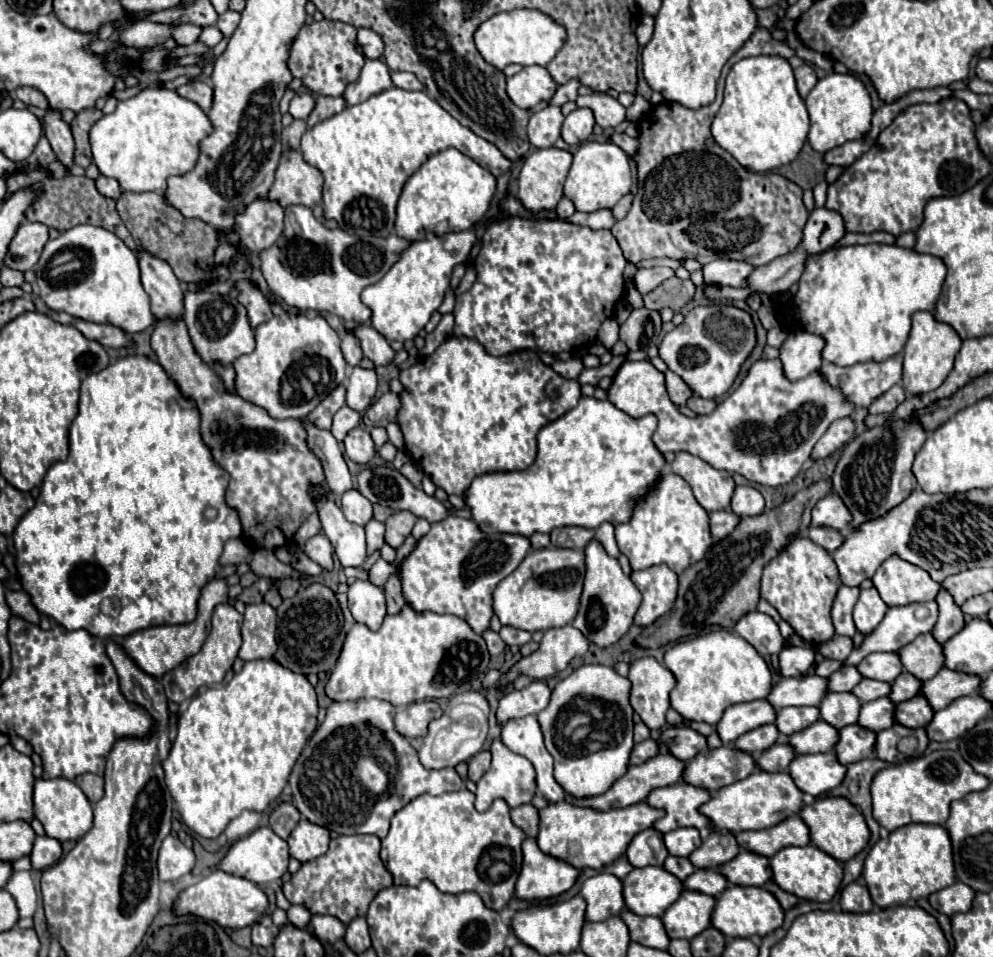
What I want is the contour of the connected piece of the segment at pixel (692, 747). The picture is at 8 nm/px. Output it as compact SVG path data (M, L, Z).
M670 726L662 730L660 744L662 748L666 748L670 754L676 754L676 758L684 762L692 760L700 750L708 746L706 738L688 726Z

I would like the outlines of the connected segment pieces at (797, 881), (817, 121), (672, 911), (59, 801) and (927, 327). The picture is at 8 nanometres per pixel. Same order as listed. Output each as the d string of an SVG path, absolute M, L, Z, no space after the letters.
M808 844L804 848L792 848L790 846L790 848L776 852L770 858L770 868L772 868L772 880L782 890L786 890L798 898L804 898L804 900L828 902L840 890L842 864L812 844Z
M828 74L806 96L806 108L810 114L808 142L816 152L828 152L842 146L848 140L858 140L870 130L872 104L866 86L852 74Z
M682 890L680 898L662 914L662 924L670 938L692 940L710 926L716 900L708 894Z
M66 778L36 780L34 782L34 816L42 822L48 836L66 842L80 840L92 828L92 804L86 794Z
M916 312L912 318L912 332L904 346L904 374L902 388L910 394L926 394L936 390L952 370L954 356L958 354L962 340L958 332L940 320L934 318L932 312Z

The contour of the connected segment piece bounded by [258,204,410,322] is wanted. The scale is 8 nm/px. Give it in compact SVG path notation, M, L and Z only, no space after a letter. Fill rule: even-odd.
M286 206L284 210L284 230L278 240L258 254L260 270L268 282L268 288L274 296L284 300L286 304L300 310L316 310L330 312L344 320L366 322L370 320L370 310L362 304L360 292L378 282L392 264L400 258L400 254L410 246L410 242L402 240L396 234L386 238L368 236L360 238L348 234L342 228L328 230L322 222L318 222L308 206ZM296 270L322 270L318 274L300 274Z

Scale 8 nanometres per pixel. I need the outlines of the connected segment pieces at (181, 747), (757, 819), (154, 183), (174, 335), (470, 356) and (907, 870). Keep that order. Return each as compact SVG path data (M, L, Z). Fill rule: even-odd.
M254 660L254 662L246 662L242 666L242 670L238 674L234 674L234 678L226 684L220 684L220 686L212 686L212 688L204 688L200 690L190 702L188 706L184 708L184 712L180 714L180 720L178 720L178 732L176 732L176 740L172 744L172 750L168 754L168 758L162 762L162 768L164 768L164 774L166 774L166 786L172 794L172 798L176 800L176 808L182 816L182 822L192 830L196 832L198 836L202 838L218 838L224 828L242 814L242 810L266 810L270 806L270 802L274 802L280 792L284 790L284 786L288 784L288 774L292 772L292 766L294 762L298 760L302 748L306 746L308 738L314 734L316 730L316 714L318 714L318 702L316 702L316 692L312 688L312 684L308 682L308 678L304 674L296 674L284 666L280 666L276 660Z
M756 770L744 780L720 788L712 794L712 800L700 806L700 812L710 818L714 828L726 828L730 832L742 830L764 830L790 816L796 816L802 806L802 790L794 784L788 772L764 772Z
M146 88L138 96L118 102L112 114L102 116L90 130L90 144L94 164L104 176L118 180L124 192L166 192L166 180L170 176L188 174L196 166L200 140L212 134L212 130L214 126L208 114L196 102L190 102L168 88Z
M180 322L180 326L156 326L152 334L152 348L156 352L158 362L164 366L164 370L168 370L170 378L180 386L182 394L198 404L202 416L204 442L212 448L214 460L230 474L226 502L228 506L240 512L244 536L250 538L256 544L256 548L270 548L270 550L292 542L292 536L296 534L300 524L310 514L316 512L314 500L308 498L308 486L312 482L320 482L320 486L324 484L322 466L304 442L304 428L300 426L300 420L272 418L264 408L236 394L228 394L220 378L216 378L216 372L208 364L204 364L202 358L196 354L184 322Z
M456 336L444 340L434 354L426 356L416 366L402 370L400 382L406 390L400 394L402 408L398 426L404 434L406 450L436 488L456 496L464 496L476 476L526 470L536 460L538 430L572 410L580 400L578 380L558 376L550 366L540 362L536 352L522 350L510 356L490 356L476 340Z
M908 824L894 832L888 838L878 840L868 852L862 868L866 888L872 896L872 902L878 908L890 908L906 904L908 900L918 900L920 896L930 896L946 886L956 882L952 866L952 846L944 826L932 824Z

